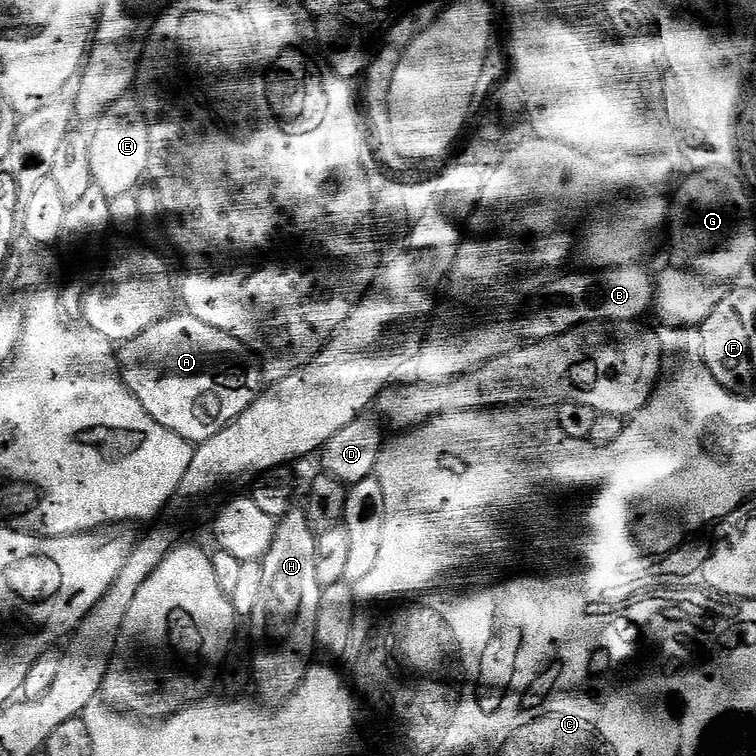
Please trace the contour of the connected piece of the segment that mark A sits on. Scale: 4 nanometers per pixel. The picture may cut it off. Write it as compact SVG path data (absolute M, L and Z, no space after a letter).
M173 314L133 340L125 341L118 356L125 365L136 364L136 384L131 385L131 390L134 398L142 402L142 410L158 426L166 426L166 430L189 440L193 446L214 438L218 430L249 408L262 391L262 369L257 357L230 334L214 330L214 326L206 326L206 322L198 322L198 318L187 314Z

